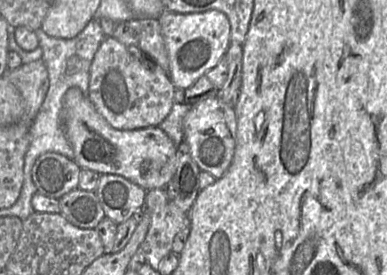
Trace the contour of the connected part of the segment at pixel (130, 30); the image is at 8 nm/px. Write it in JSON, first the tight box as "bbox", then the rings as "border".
{"bbox":[112,18,169,74],"border":[[[137,18],[120,22],[112,37],[127,47],[138,48],[140,54],[156,61],[169,74],[168,54],[157,19]]]}

